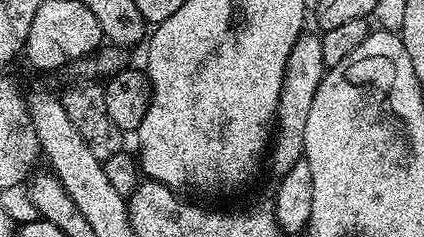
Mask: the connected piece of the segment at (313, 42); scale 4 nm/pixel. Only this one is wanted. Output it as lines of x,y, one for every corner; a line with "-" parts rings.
303,33
291,45
291,57
287,57
287,69
283,77
283,89
279,93
277,118
275,120
275,138
271,143
271,159
273,155
274,176
280,177
295,165
295,161
303,158
305,142
303,133
307,129
307,116
311,114
311,101
315,101
315,89
323,81
327,70
323,61
323,45
320,34

